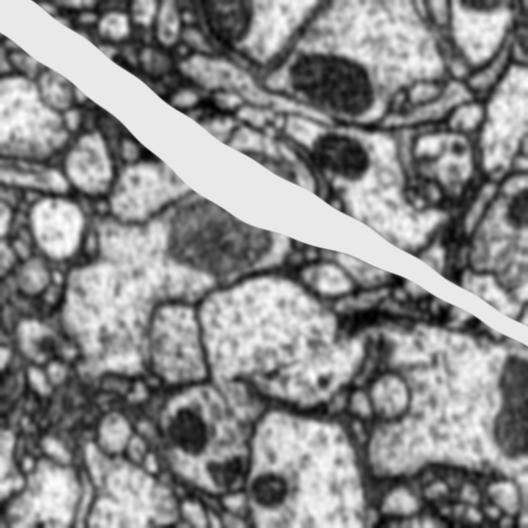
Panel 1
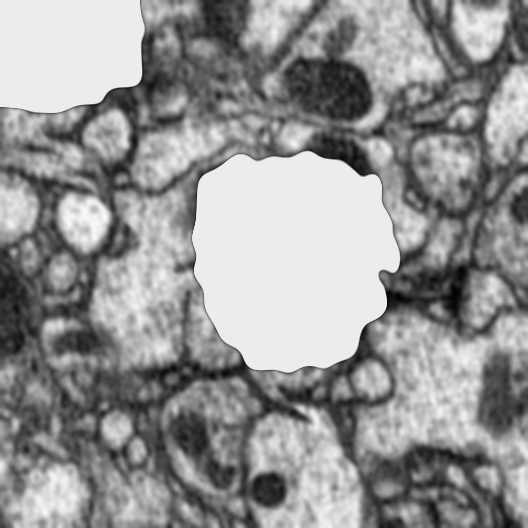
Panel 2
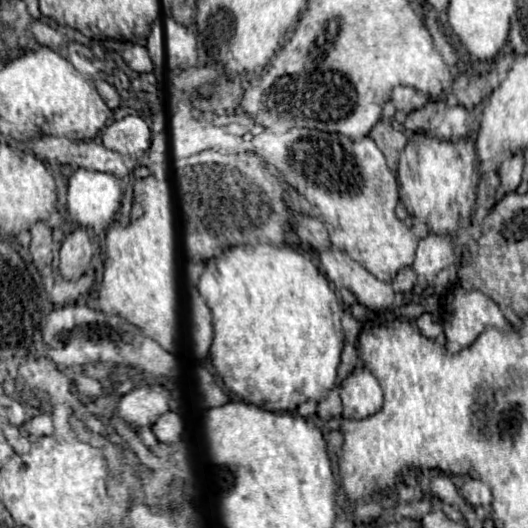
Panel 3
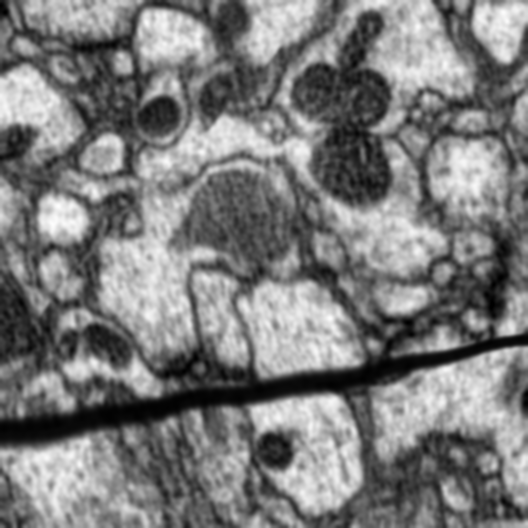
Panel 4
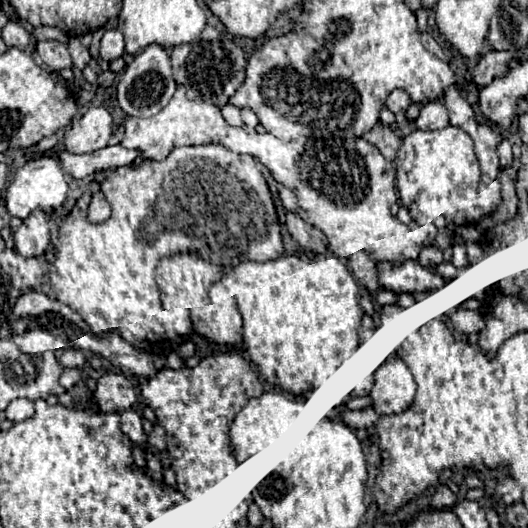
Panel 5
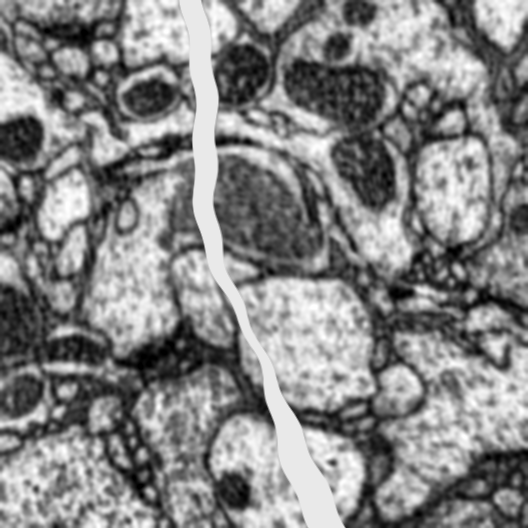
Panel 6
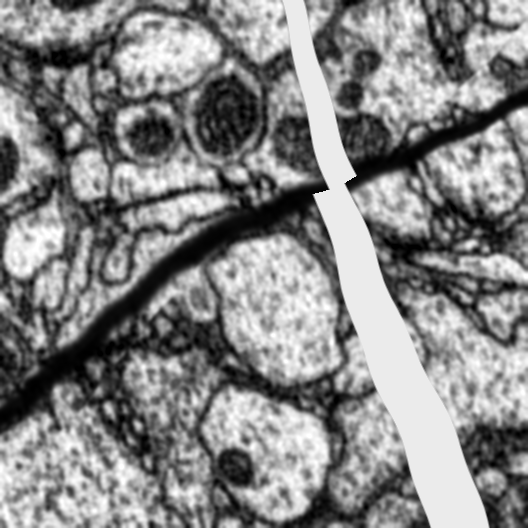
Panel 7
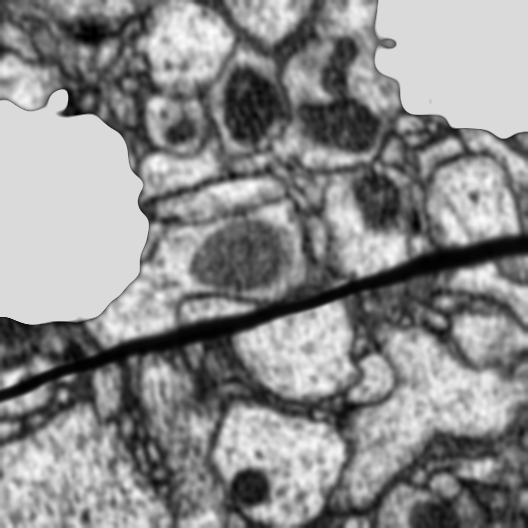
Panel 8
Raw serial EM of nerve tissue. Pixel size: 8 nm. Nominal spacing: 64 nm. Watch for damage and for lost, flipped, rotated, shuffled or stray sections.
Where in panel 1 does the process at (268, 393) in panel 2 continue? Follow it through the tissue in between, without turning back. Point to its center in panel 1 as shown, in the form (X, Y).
(271, 349)

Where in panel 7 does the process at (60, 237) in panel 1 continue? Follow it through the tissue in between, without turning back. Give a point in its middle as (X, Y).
(32, 240)

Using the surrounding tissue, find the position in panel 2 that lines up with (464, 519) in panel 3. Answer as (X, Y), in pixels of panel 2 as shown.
(474, 505)

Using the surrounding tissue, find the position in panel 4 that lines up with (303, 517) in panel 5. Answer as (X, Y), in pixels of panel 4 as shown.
(307, 482)

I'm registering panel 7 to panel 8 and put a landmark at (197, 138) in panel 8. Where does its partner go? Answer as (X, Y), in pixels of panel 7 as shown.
(166, 148)

